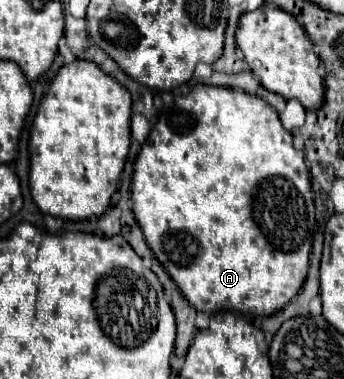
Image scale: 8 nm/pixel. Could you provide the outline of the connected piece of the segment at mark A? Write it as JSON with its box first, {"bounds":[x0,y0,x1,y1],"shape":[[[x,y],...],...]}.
{"bounds":[132,85,316,315],"shape":[[[196,85],[188,95],[174,99],[174,103],[162,113],[148,139],[144,141],[138,159],[134,163],[132,175],[132,201],[134,201],[134,217],[146,237],[148,247],[154,251],[156,259],[168,271],[168,275],[178,285],[180,293],[196,311],[216,313],[220,309],[236,311],[236,313],[252,313],[252,315],[272,315],[280,311],[290,299],[298,293],[304,283],[308,271],[308,259],[312,251],[312,233],[316,231],[314,223],[314,203],[310,197],[310,175],[304,163],[304,153],[294,147],[292,133],[282,127],[282,121],[272,105],[262,101],[256,95],[228,89],[228,87],[212,87],[212,85]]]}

